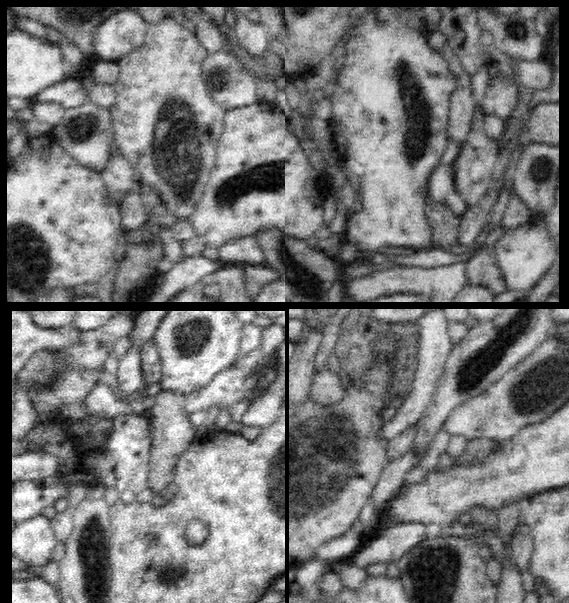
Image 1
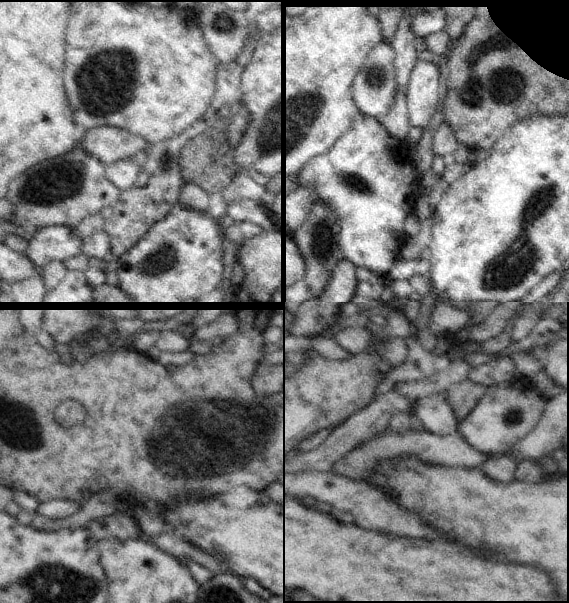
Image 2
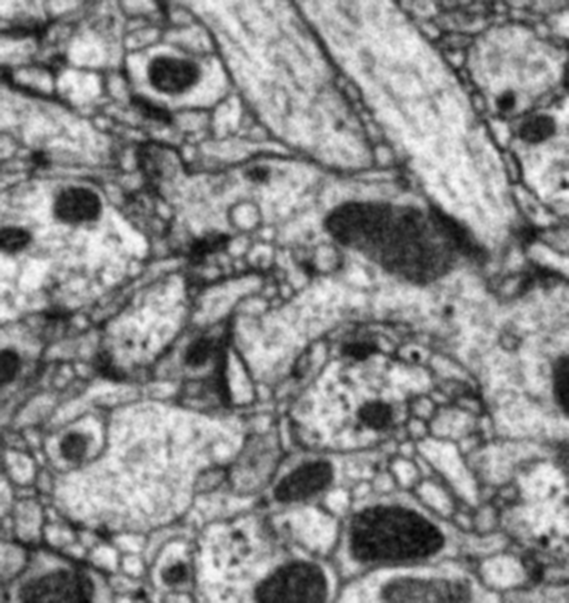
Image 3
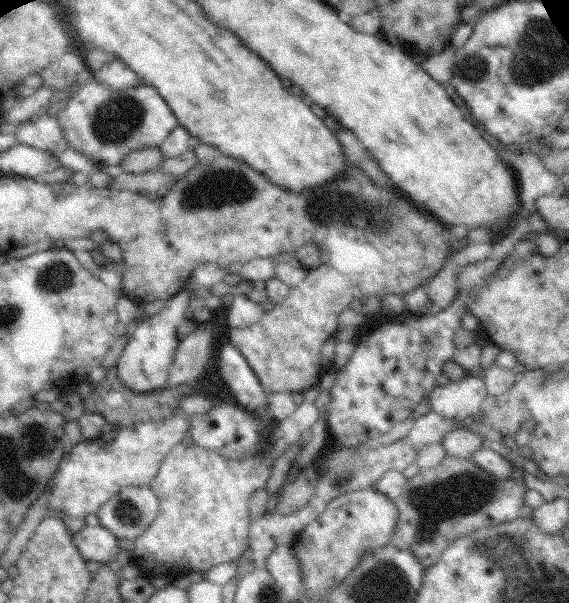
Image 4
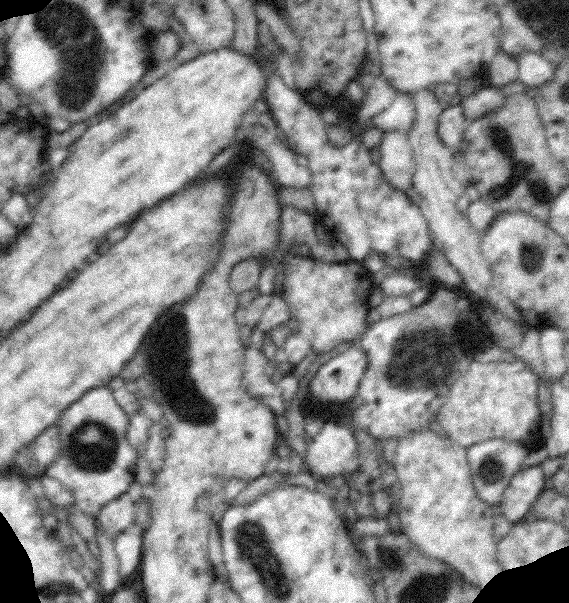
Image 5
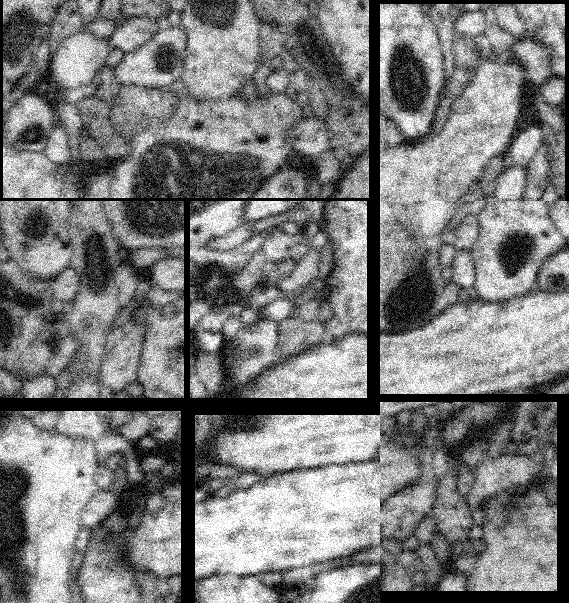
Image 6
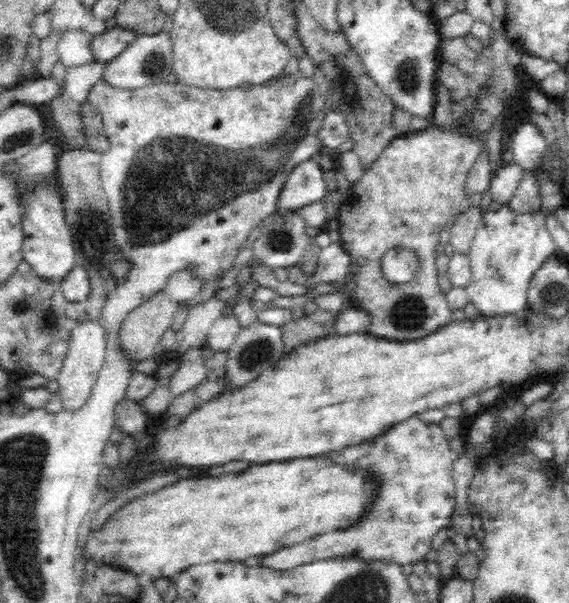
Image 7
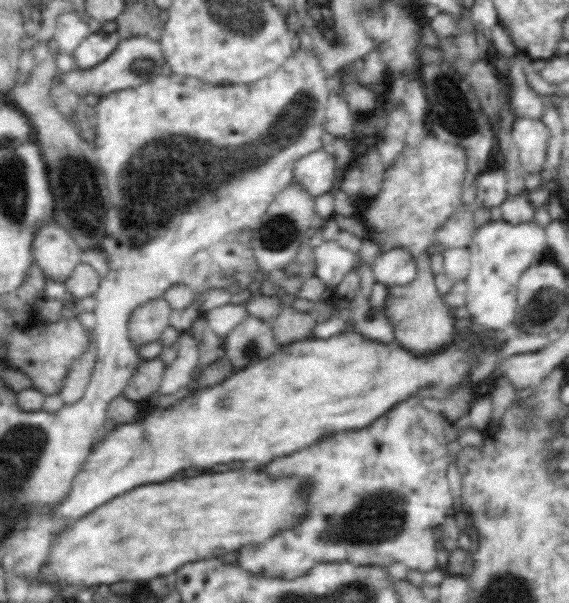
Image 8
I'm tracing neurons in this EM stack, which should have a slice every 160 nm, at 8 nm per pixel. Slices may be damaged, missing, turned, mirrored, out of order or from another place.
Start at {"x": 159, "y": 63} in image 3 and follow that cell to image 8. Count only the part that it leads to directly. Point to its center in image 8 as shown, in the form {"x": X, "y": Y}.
{"x": 498, "y": 253}

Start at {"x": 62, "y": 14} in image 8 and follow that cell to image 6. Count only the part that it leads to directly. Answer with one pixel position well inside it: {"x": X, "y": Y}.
{"x": 80, "y": 57}

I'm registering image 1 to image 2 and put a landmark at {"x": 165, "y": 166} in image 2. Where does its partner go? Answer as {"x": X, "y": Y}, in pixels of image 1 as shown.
{"x": 114, "y": 278}

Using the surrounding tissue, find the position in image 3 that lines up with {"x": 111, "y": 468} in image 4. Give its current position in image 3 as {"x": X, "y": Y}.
{"x": 71, "y": 411}

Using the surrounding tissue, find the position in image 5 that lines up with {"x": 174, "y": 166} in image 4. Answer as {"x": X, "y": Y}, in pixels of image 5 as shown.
{"x": 140, "y": 400}

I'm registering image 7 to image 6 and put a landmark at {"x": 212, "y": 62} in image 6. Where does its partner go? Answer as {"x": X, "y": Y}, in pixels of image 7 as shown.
{"x": 223, "y": 66}

